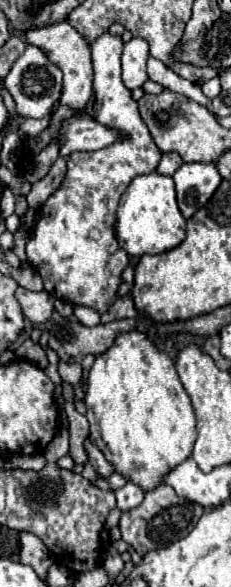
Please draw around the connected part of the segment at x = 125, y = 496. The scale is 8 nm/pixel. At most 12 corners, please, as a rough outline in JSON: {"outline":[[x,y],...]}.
{"outline":[[126,482],[116,490],[122,512],[136,508],[144,500],[142,486]]}

